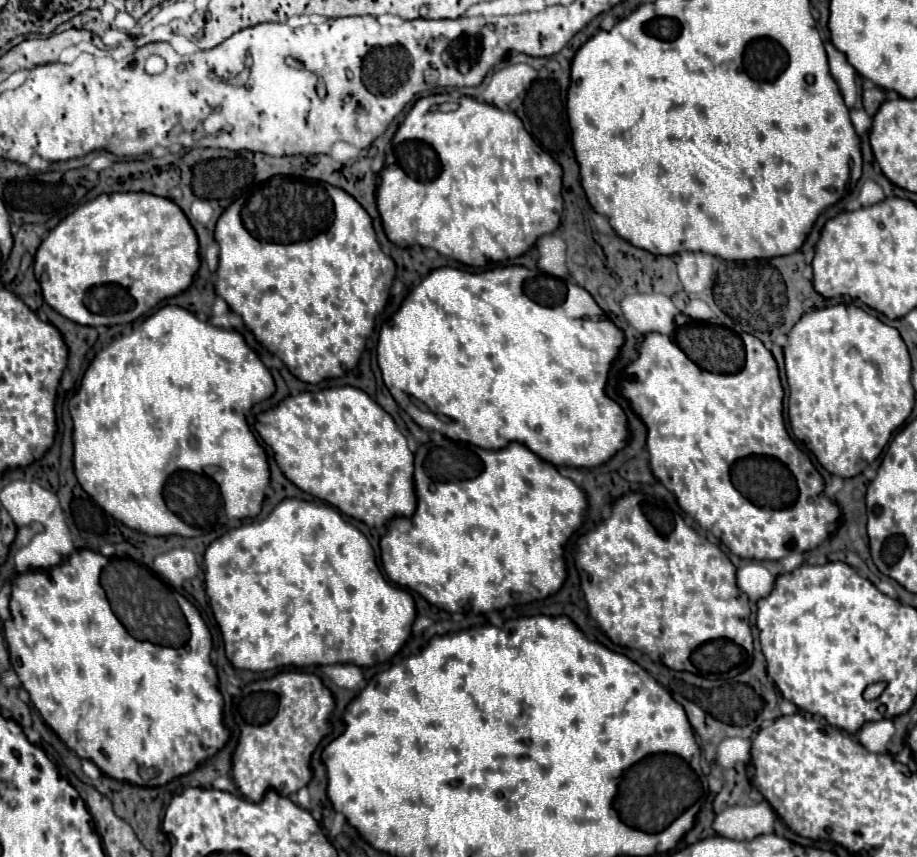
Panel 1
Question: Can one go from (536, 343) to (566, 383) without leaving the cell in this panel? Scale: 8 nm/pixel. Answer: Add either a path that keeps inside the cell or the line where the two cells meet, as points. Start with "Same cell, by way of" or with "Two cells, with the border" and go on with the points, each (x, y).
Same cell, by way of (545, 369)

